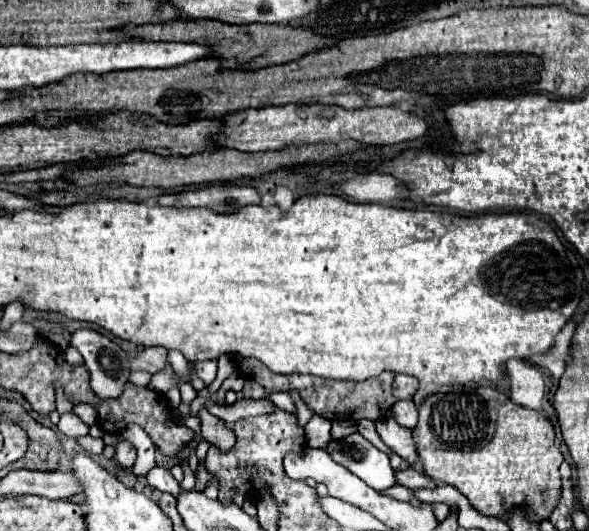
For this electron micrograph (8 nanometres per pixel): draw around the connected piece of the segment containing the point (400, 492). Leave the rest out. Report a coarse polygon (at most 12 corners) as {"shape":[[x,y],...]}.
{"shape":[[395,485],[383,491],[399,501],[409,501],[415,491],[403,485]]}

